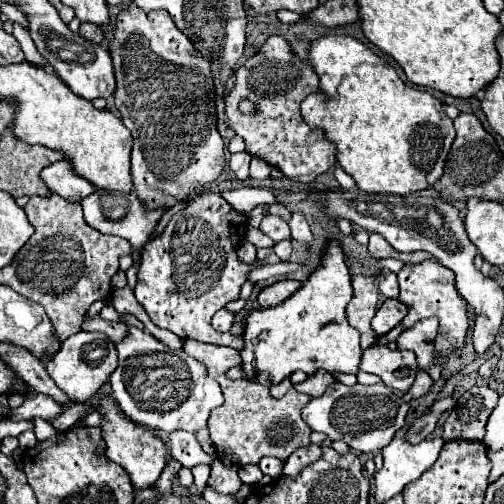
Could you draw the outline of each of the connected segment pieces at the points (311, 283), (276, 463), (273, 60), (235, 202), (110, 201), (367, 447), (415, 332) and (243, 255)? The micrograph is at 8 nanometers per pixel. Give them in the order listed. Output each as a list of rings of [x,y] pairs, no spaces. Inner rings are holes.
[[[332,239],[326,243],[326,249],[320,257],[320,265],[308,275],[306,283],[296,291],[296,295],[288,297],[284,303],[270,307],[270,309],[258,309],[250,313],[246,331],[244,331],[244,351],[242,355],[242,369],[248,379],[256,379],[262,385],[270,387],[272,383],[280,383],[282,379],[290,377],[294,371],[304,371],[306,375],[316,373],[318,369],[326,369],[328,373],[358,373],[360,365],[360,333],[346,321],[346,307],[352,299],[352,283],[350,283],[350,271],[344,263],[344,253],[340,247],[340,241]]]
[[[264,457],[264,459],[260,461],[260,469],[262,469],[262,473],[266,473],[266,475],[270,475],[270,477],[276,479],[276,477],[282,475],[284,461],[278,459],[278,457]]]
[[[272,35],[234,75],[234,87],[226,95],[228,127],[246,141],[250,155],[280,169],[288,179],[308,185],[336,163],[334,145],[324,137],[324,131],[310,127],[300,113],[300,103],[318,91],[320,83],[312,65],[302,61],[284,37]],[[242,99],[254,103],[252,113],[238,111]]]
[[[242,187],[242,189],[228,189],[228,191],[222,191],[220,193],[238,213],[248,213],[252,211],[254,207],[258,205],[266,205],[266,203],[276,203],[276,195],[266,189],[266,187],[260,187],[260,189],[254,189],[254,187]]]
[[[98,189],[96,193],[88,195],[88,199],[82,201],[82,207],[84,207],[84,219],[88,225],[92,225],[102,233],[118,235],[126,239],[132,245],[132,253],[144,249],[144,245],[154,237],[154,229],[160,217],[164,215],[164,211],[168,211],[164,207],[156,211],[146,209],[136,193],[116,193],[116,191],[104,191],[104,189]]]
[[[382,381],[368,387],[360,383],[356,383],[354,387],[334,383],[324,391],[324,395],[314,397],[306,403],[306,407],[302,409],[302,419],[312,431],[320,431],[332,441],[342,439],[354,451],[372,453],[384,449],[404,427],[408,409],[410,403],[404,401],[404,393],[392,391],[392,387],[386,387]]]
[[[428,317],[428,319],[420,319],[414,327],[406,329],[398,337],[398,349],[414,351],[420,367],[424,371],[428,371],[428,375],[434,381],[438,381],[442,377],[442,367],[440,367],[440,361],[438,361],[436,351],[434,351],[436,333],[438,333],[438,319]]]
[[[244,239],[236,250],[238,258],[243,263],[253,263],[256,260],[257,249],[249,241]]]

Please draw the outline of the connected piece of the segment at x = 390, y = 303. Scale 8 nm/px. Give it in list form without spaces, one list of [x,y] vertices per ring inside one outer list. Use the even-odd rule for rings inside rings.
[[[386,299],[382,303],[382,307],[378,309],[378,313],[374,315],[374,319],[372,319],[372,329],[378,335],[386,335],[404,319],[406,313],[408,313],[408,307],[402,301]]]

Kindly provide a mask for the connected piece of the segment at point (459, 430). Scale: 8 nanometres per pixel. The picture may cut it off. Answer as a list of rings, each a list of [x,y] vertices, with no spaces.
[[[472,387],[460,395],[444,425],[444,441],[482,441],[486,421],[498,403],[498,393],[490,387]]]

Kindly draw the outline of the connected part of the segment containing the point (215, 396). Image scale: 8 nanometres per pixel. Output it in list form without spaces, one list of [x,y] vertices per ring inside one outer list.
[[[128,325],[128,335],[116,345],[116,349],[120,363],[118,369],[110,375],[110,383],[112,397],[118,401],[120,409],[132,421],[164,435],[178,429],[196,431],[202,449],[208,455],[216,455],[206,429],[206,421],[212,407],[224,403],[224,395],[218,381],[208,375],[204,363],[196,361],[184,351],[170,349],[168,345],[134,325]]]

